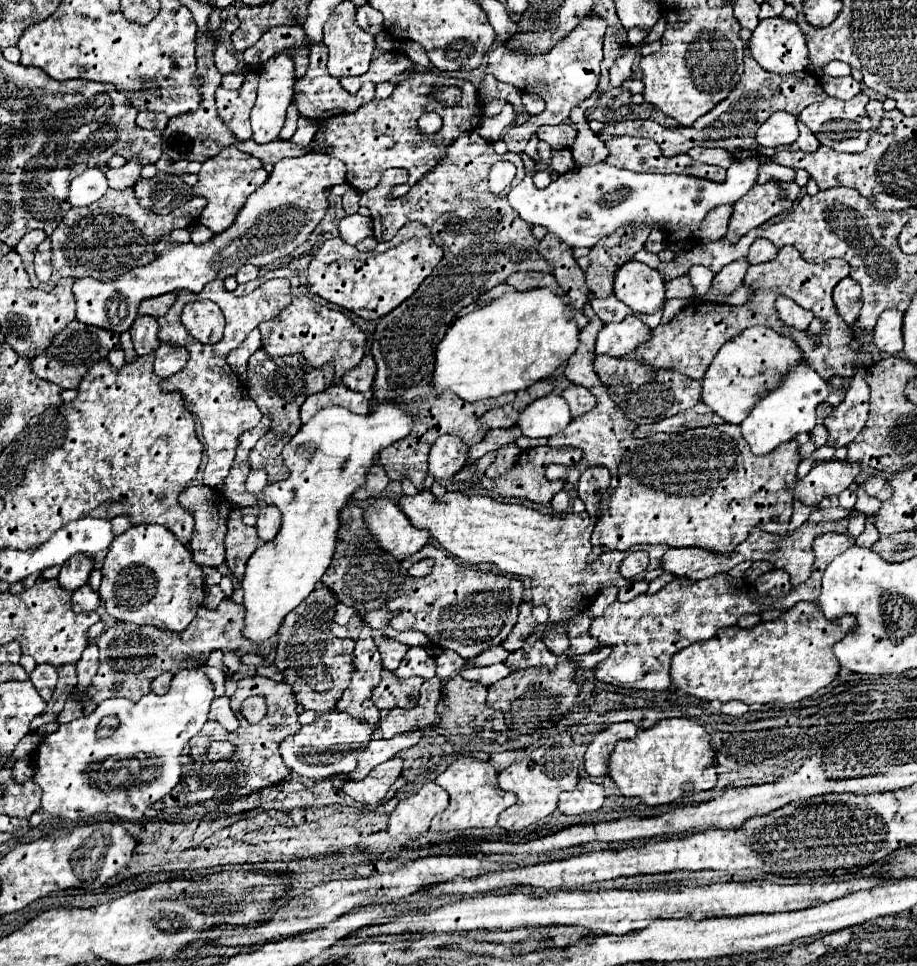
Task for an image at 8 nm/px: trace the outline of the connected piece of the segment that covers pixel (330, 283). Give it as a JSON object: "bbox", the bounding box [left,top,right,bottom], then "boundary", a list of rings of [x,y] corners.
{"bbox":[308,233,442,317],"boundary":[[[426,233],[422,237],[400,243],[384,253],[368,255],[366,259],[364,257],[366,253],[360,253],[354,245],[348,245],[340,237],[324,241],[308,267],[308,291],[356,313],[358,317],[384,317],[388,311],[408,299],[432,273],[432,269],[442,259],[442,249],[432,241],[430,233]]]}

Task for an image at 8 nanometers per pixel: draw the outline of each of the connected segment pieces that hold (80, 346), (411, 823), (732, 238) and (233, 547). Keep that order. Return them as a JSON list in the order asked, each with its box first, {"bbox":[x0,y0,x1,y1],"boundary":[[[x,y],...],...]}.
[{"bbox":[32,321,120,389],"boundary":[[[72,321],[64,331],[58,333],[52,347],[44,355],[38,355],[36,359],[32,359],[32,371],[40,379],[52,381],[52,383],[60,385],[62,389],[76,389],[80,385],[82,377],[88,373],[88,369],[96,361],[106,359],[112,349],[120,349],[120,335],[106,331],[106,329],[88,327],[80,321]]]},{"bbox":[388,783,448,837],"boundary":[[[426,783],[418,793],[400,801],[390,813],[388,833],[390,835],[410,835],[420,837],[428,831],[434,815],[442,813],[448,807],[448,795],[436,783]]]},{"bbox":[726,181,800,243],"boundary":[[[770,181],[764,185],[754,185],[740,201],[734,203],[726,239],[730,243],[738,243],[750,229],[760,227],[768,219],[792,209],[798,195],[800,187],[796,183]]]},{"bbox":[226,509,264,581],"boundary":[[[238,509],[238,535],[234,535],[234,529],[226,533],[226,565],[232,571],[232,575],[242,581],[246,561],[252,557],[252,553],[264,543],[254,527],[244,525],[242,511]]]}]

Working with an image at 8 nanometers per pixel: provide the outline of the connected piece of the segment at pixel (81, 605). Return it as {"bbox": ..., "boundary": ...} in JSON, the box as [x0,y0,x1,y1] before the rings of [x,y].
{"bbox":[72,585,100,613],"boundary":[[[84,585],[80,589],[76,589],[72,593],[72,609],[76,613],[82,613],[82,611],[96,611],[100,605],[100,597],[98,593],[94,593],[90,589],[90,585]]]}

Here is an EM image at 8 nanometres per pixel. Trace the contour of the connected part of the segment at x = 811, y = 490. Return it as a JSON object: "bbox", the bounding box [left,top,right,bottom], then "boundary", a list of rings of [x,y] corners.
{"bbox":[794,461,862,505],"boundary":[[[824,461],[816,463],[810,473],[794,485],[794,497],[804,505],[818,505],[828,495],[838,495],[848,489],[862,471],[860,463]]]}

